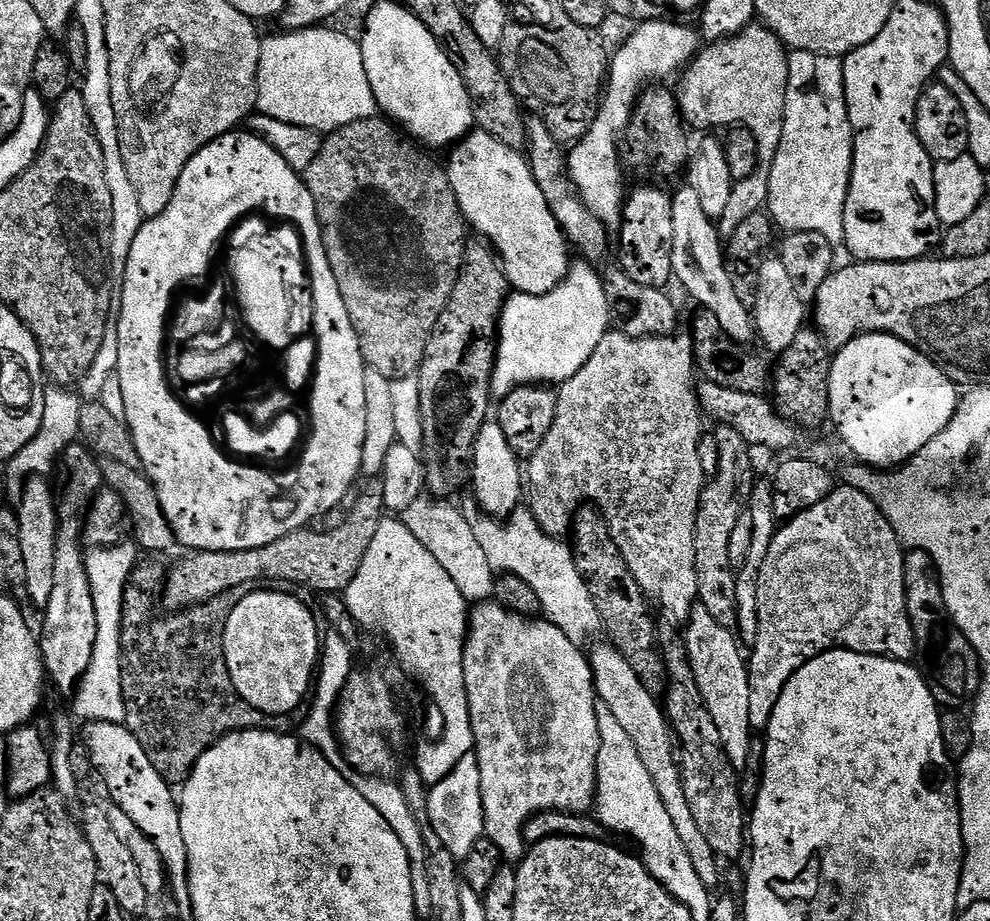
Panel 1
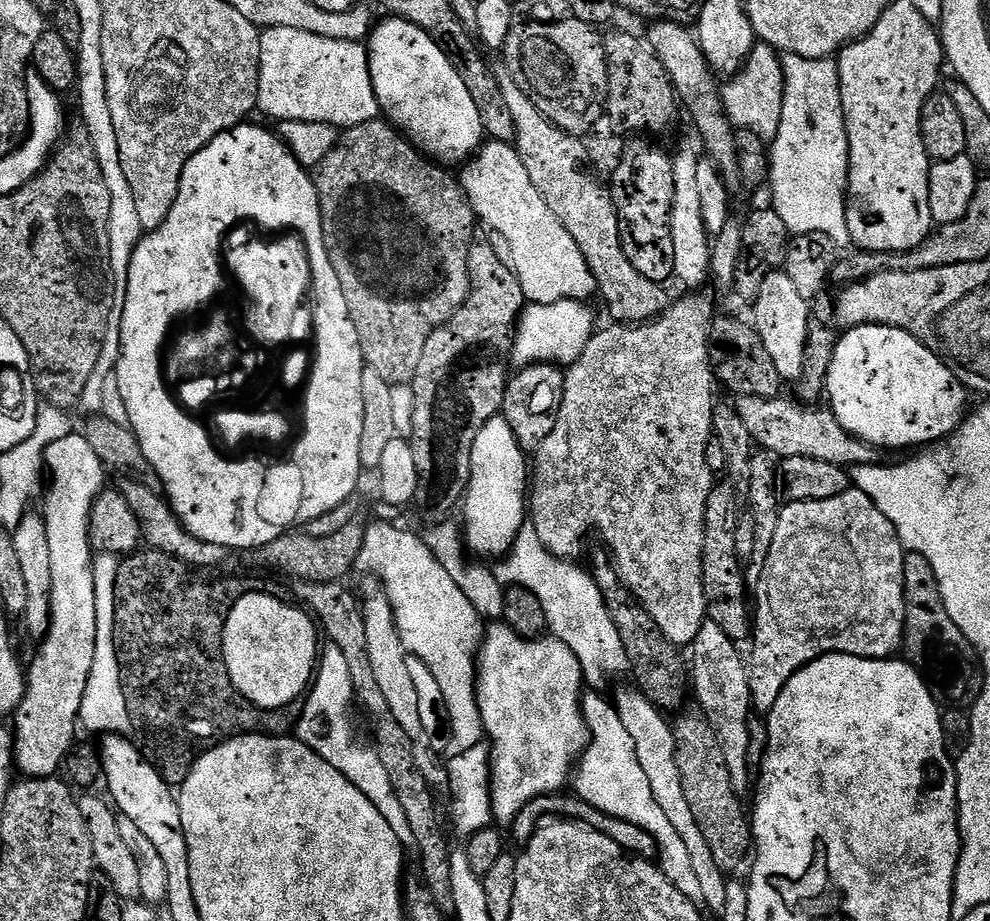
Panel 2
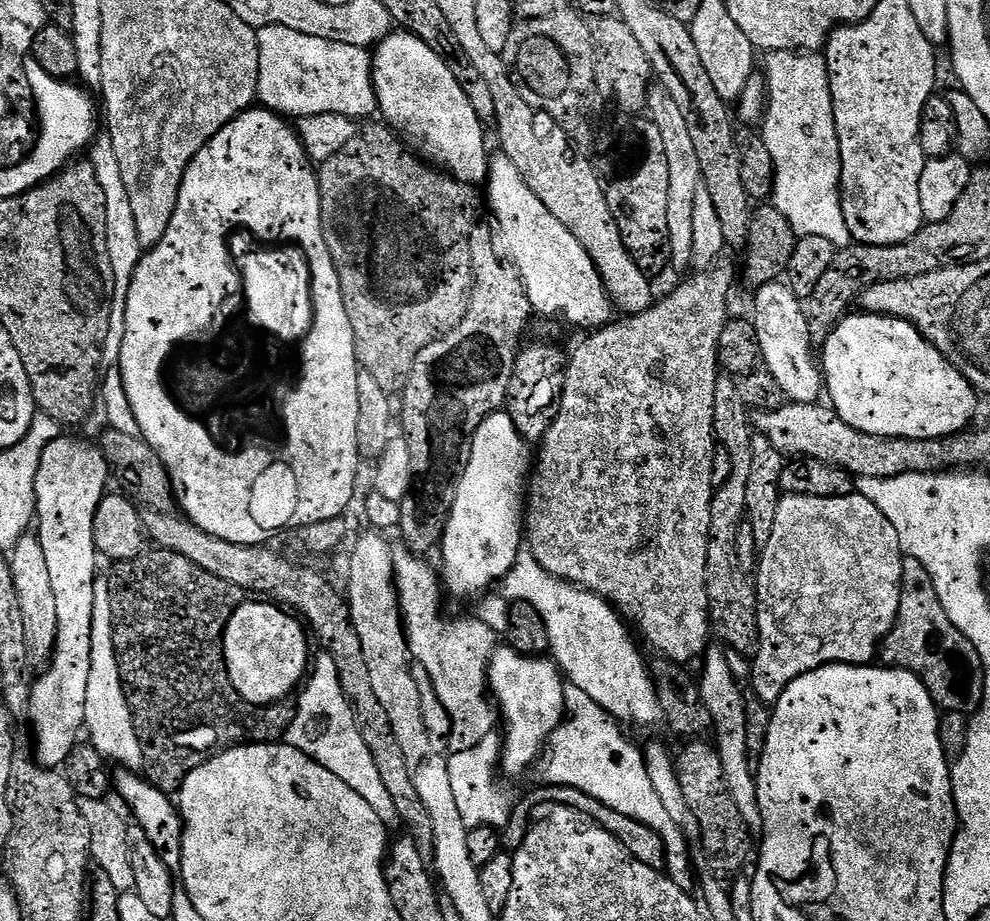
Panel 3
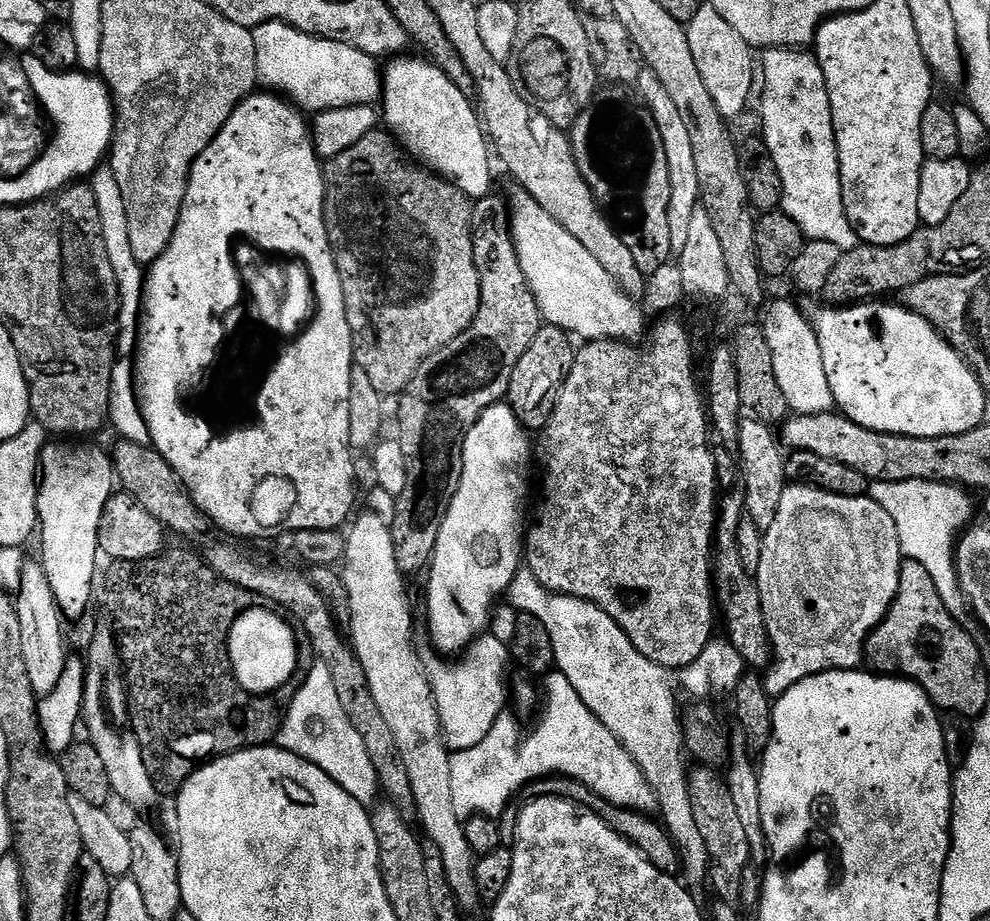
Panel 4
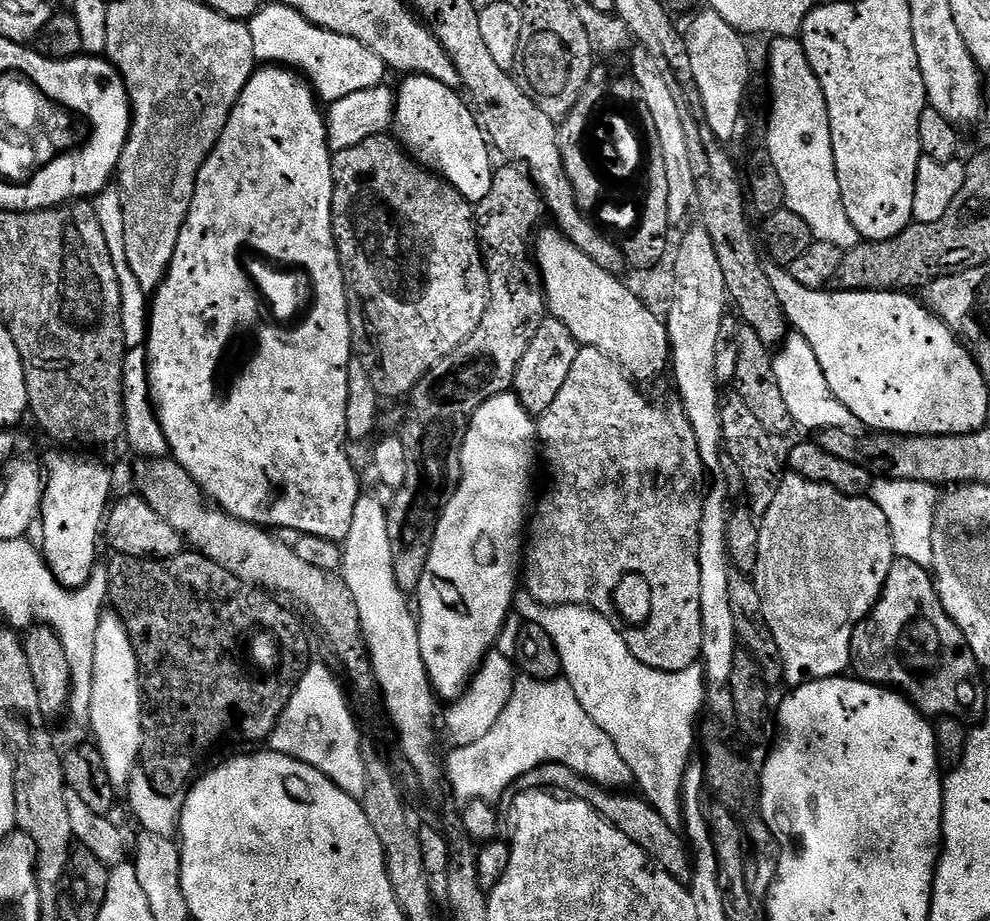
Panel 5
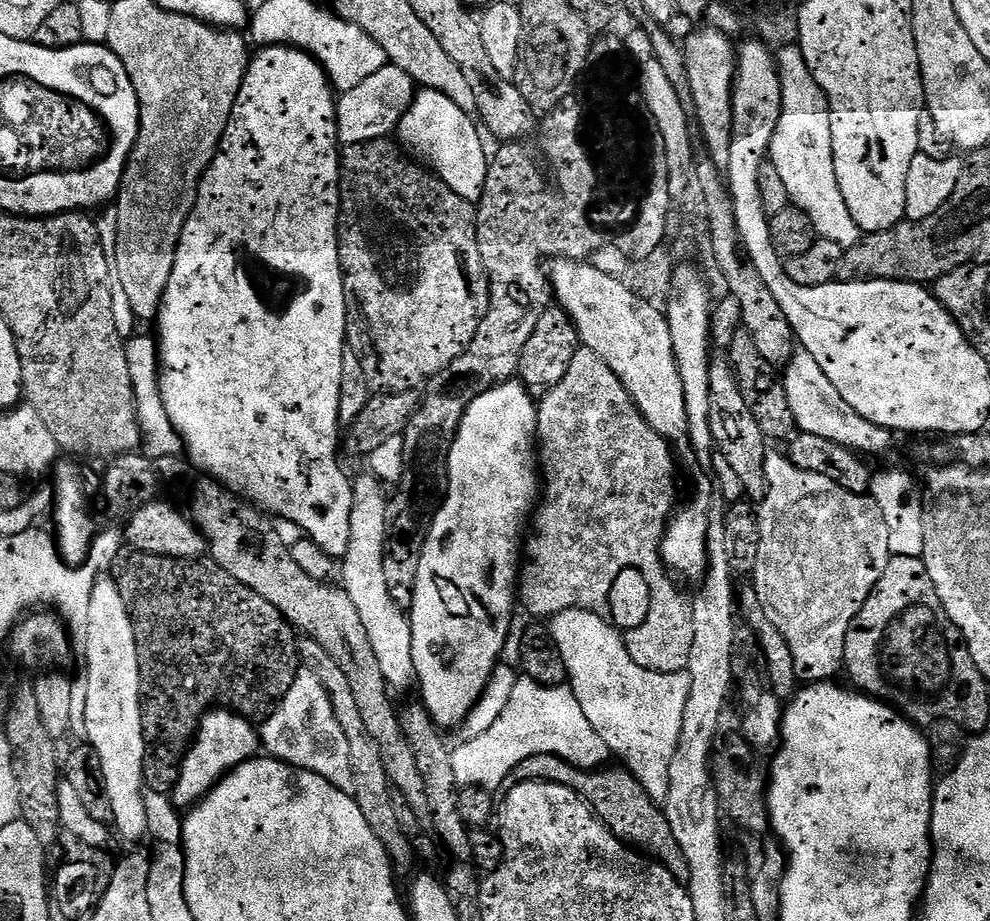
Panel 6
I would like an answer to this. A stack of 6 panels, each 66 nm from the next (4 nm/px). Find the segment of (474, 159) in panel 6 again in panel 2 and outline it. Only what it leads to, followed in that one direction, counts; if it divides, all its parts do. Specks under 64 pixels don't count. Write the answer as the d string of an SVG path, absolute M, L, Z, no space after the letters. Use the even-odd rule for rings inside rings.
M399 18L384 19L388 20L373 27L366 44L370 78L381 113L435 163L467 161L479 149L486 133L466 82L458 78L450 58L426 30Z

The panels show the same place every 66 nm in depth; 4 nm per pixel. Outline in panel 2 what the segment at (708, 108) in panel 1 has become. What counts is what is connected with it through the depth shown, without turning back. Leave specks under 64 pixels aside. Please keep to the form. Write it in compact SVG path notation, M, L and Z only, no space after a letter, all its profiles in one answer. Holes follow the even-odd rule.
M760 42L753 47L740 71L723 85L722 97L724 113L728 122L736 130L754 130L765 142L776 137L776 125L780 123L780 111L784 101L782 91L782 60L776 49Z

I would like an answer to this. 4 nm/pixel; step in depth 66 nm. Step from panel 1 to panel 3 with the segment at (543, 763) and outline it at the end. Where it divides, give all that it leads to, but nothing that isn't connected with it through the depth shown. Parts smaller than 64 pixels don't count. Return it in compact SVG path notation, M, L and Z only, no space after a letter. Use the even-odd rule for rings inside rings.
M500 646L488 664L488 686L502 717L503 775L520 776L541 759L542 745L566 715L565 677L560 665L551 658L524 656L510 646Z

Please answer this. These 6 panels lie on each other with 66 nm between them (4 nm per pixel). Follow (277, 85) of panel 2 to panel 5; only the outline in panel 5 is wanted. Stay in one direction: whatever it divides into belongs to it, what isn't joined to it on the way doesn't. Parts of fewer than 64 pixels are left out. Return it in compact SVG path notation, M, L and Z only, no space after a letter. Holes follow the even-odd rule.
M282 2L265 3L247 21L250 38L254 38L254 54L257 61L268 66L283 66L300 73L312 86L321 101L331 102L346 98L346 94L358 94L358 90L370 90L385 83L386 65L374 50L362 46L349 36L334 34L314 26L298 10Z

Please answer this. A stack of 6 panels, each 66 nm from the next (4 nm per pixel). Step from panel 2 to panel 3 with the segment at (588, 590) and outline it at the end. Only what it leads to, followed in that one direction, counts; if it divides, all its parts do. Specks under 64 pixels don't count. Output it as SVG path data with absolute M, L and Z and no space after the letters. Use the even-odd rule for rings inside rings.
M521 550L514 566L504 575L499 588L506 599L494 594L495 592L485 593L477 601L477 610L474 610L478 620L485 622L498 636L505 635L509 630L509 603L514 600L530 602L530 606L534 606L534 610L542 614L542 622L546 622L551 659L560 665L561 673L566 677L568 684L578 686L578 690L590 694L590 698L594 698L594 702L598 702L598 706L602 706L602 710L609 712L617 722L623 722L625 725L661 723L662 713L656 683L652 681L649 665L646 660L644 664L643 654L636 649L636 644L628 633L629 625L607 600L602 599L596 592L587 592L585 588L571 584L569 580L559 580L545 570L538 562L538 558L534 558L531 550Z

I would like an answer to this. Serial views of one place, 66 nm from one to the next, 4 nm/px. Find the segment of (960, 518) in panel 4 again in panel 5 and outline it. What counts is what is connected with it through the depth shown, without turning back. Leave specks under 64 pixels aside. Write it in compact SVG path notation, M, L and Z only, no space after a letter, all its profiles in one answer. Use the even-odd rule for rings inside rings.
M876 478L872 481L870 499L882 510L882 514L886 514L886 522L890 522L890 534L897 557L910 562L918 562L918 566L931 569L934 562L932 520L936 516L938 503L937 485Z

